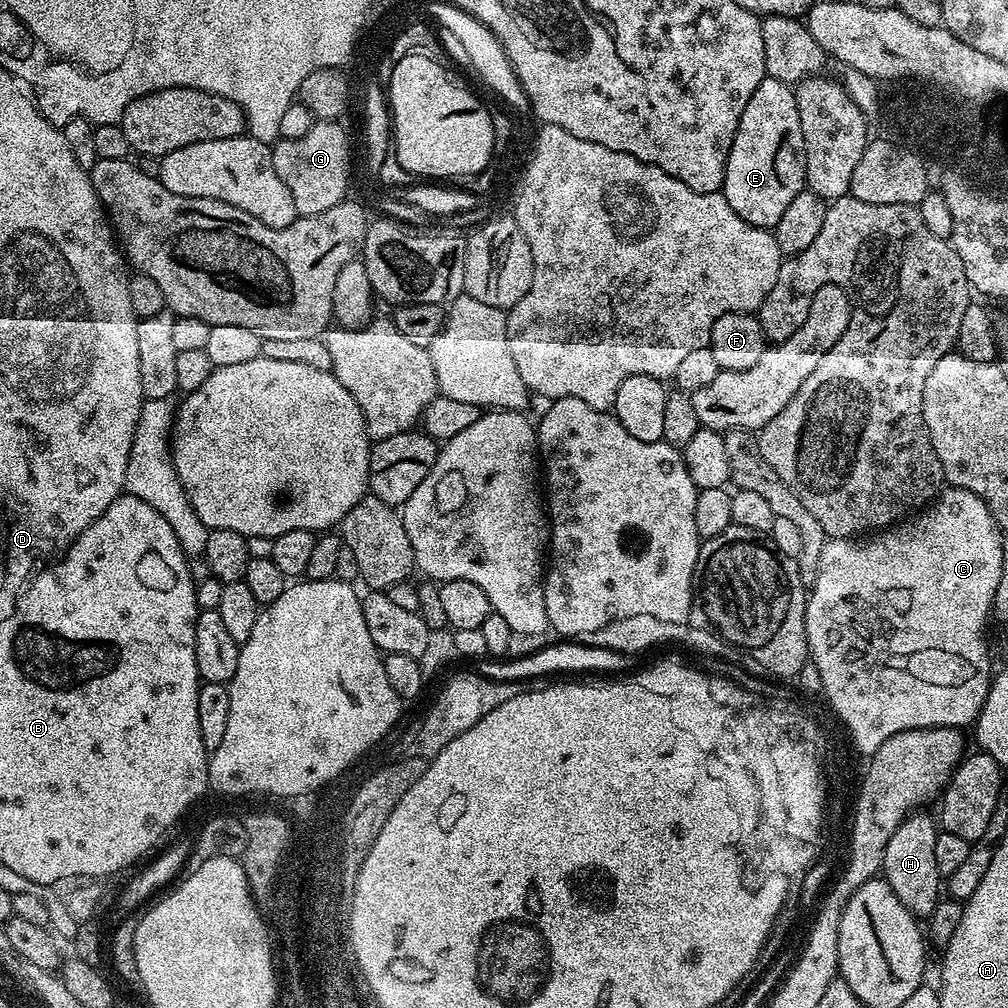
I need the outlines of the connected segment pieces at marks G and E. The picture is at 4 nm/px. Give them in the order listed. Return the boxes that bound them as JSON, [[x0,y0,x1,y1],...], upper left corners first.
[[271,120,350,216],[723,75,806,229]]

